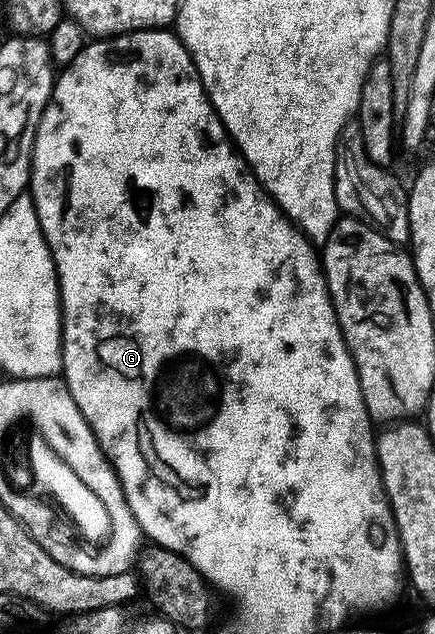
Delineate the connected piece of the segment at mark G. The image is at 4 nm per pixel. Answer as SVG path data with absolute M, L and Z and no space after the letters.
M172 29L136 30L130 34L118 34L115 38L90 41L79 52L79 56L75 56L75 60L71 60L68 66L56 75L53 95L49 97L43 116L39 120L37 139L33 142L31 200L37 209L45 242L53 253L53 265L57 268L63 327L63 386L69 391L70 398L75 400L79 412L83 412L87 424L93 430L93 435L97 437L97 443L105 453L105 459L117 474L117 481L125 493L129 511L140 526L142 535L150 543L183 555L201 573L206 583L214 587L217 585L226 595L233 590L245 590L245 594L253 594L253 590L269 590L269 598L273 598L273 590L329 590L329 594L337 594L337 590L385 590L392 595L396 591L397 573L402 573L403 570L401 539L397 537L393 512L389 508L389 501L381 484L375 434L374 431L369 431L371 425L369 410L361 395L353 357L345 347L345 337L341 334L337 310L333 306L333 299L329 296L329 287L325 284L318 251L316 254L313 251L316 249L309 240L278 210L276 203L262 190L261 183L235 149L225 125L221 123L221 117L213 111L193 58Z

